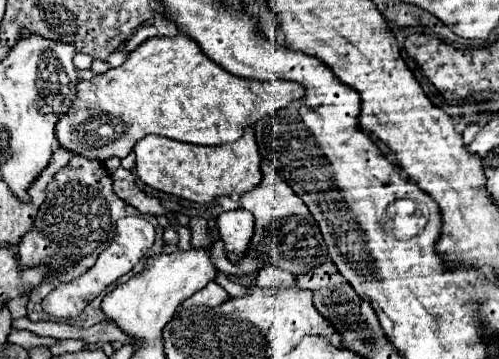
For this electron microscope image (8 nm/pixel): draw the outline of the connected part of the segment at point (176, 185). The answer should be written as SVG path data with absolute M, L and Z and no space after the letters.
M245 127L245 133L239 141L217 147L187 145L161 135L145 135L133 151L137 155L137 177L145 185L195 203L209 203L215 197L231 193L247 193L261 181L261 159L253 127Z

